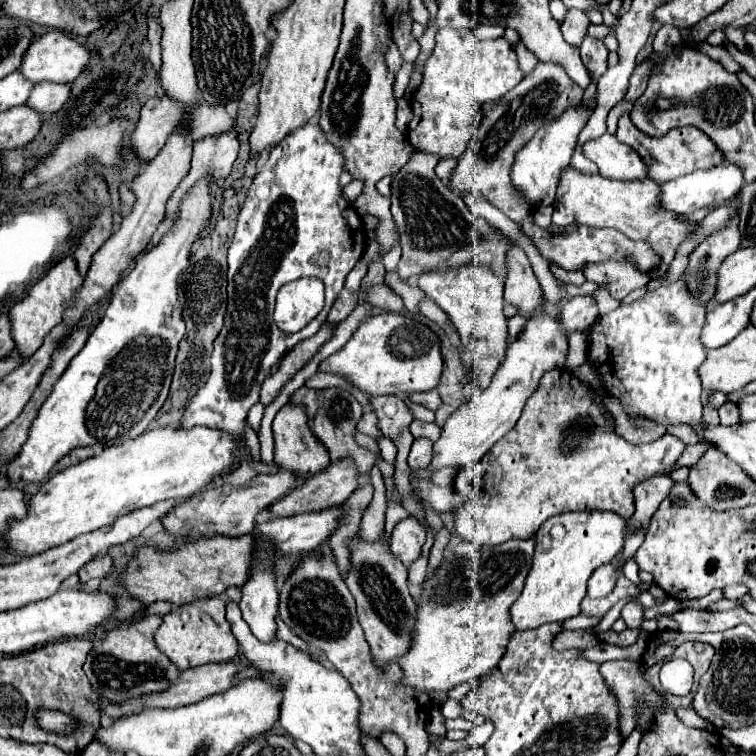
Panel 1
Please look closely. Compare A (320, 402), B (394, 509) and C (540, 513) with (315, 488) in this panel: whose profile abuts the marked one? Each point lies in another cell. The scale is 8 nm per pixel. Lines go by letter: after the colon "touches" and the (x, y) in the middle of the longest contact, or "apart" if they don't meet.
A: touches (353, 462)
B: apart
C: apart

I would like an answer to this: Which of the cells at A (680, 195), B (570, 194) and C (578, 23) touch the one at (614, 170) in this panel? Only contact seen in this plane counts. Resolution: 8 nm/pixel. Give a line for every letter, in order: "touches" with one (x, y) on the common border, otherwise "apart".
A: apart
B: touches (620, 179)
C: apart

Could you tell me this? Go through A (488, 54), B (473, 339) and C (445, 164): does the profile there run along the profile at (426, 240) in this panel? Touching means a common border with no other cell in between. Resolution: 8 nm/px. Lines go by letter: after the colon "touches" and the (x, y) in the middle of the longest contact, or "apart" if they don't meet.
A: touches (428, 153)
B: touches (459, 267)
C: touches (437, 174)

